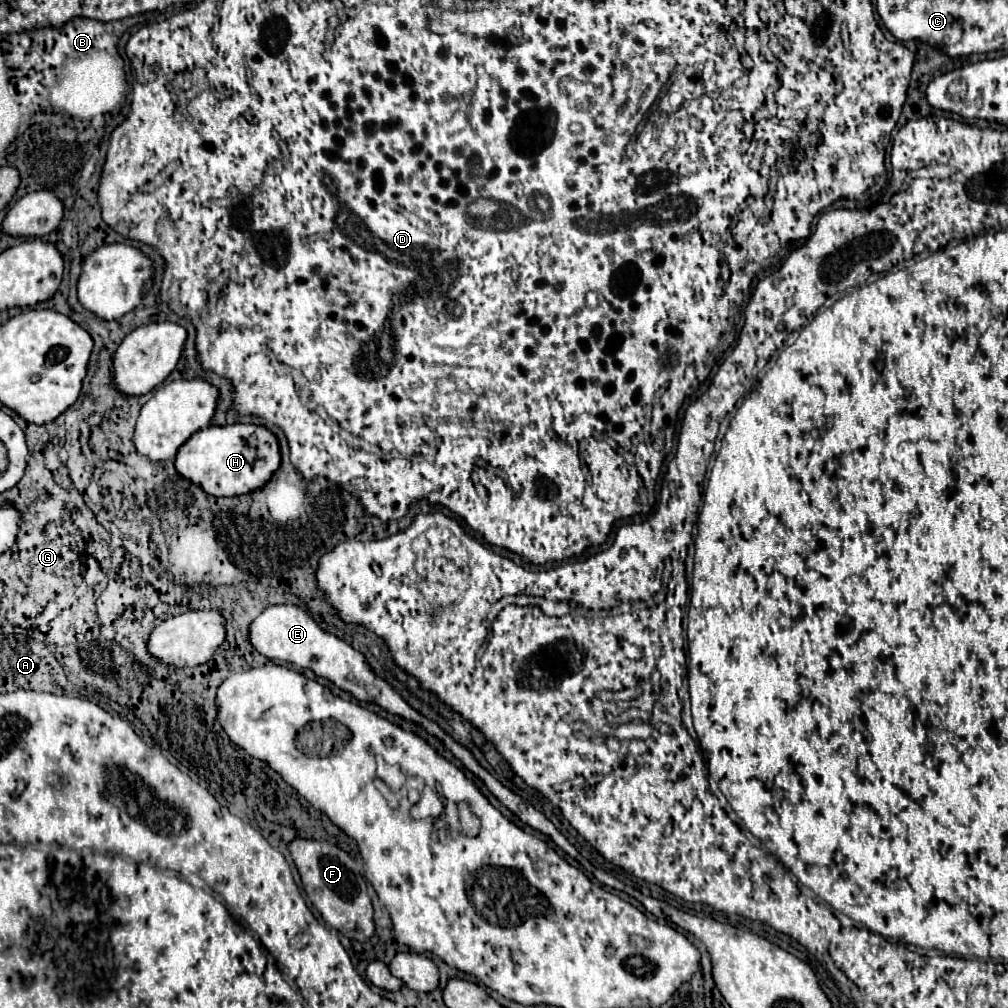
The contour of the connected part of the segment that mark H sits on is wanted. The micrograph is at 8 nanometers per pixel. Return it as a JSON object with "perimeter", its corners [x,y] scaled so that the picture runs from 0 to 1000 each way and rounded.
{"perimeter":[[[255,421],[205,423],[193,429],[176,448],[174,464],[191,480],[199,480],[211,492],[237,492],[259,486],[279,462],[279,446],[273,431]]]}

